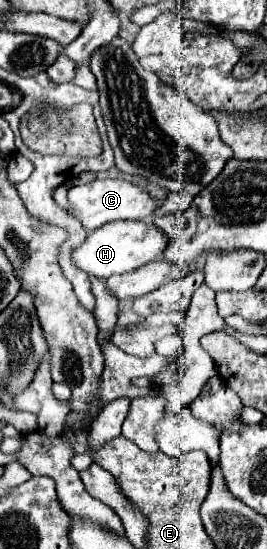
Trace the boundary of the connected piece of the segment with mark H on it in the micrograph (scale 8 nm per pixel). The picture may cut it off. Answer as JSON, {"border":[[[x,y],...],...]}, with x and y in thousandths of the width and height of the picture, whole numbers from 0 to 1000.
{"border":[[[419,403],[404,410],[382,410],[375,417],[352,417],[315,435],[315,443],[270,457],[270,475],[315,497],[352,501],[367,508],[404,508],[419,501],[479,497],[494,490],[517,490],[517,486],[607,468],[614,450],[622,450],[622,432],[569,406]]]}

